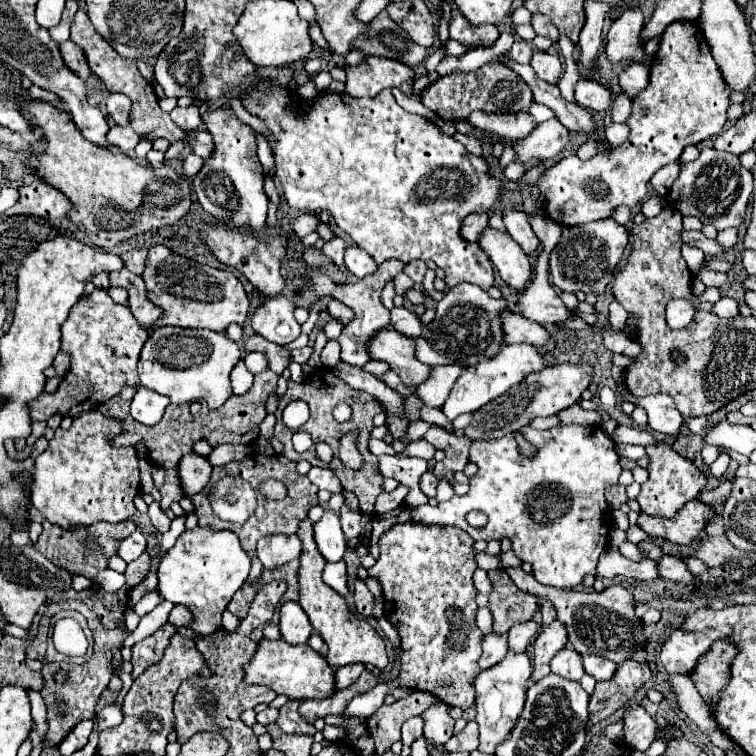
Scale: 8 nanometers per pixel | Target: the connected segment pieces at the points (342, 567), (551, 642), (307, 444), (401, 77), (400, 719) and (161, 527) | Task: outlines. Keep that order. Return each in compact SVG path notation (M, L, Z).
M340 560L340 562L334 562L334 564L326 564L324 572L322 572L322 580L332 588L336 590L338 594L348 594L348 586L346 586L346 562Z
M554 620L550 626L546 626L538 638L536 638L536 652L534 652L534 670L532 670L532 682L538 682L546 674L550 674L550 658L566 646L566 628Z
M296 431L292 441L294 449L299 453L305 452L313 445L310 435L304 431Z
M366 56L360 64L356 66L346 66L346 94L354 98L370 96L374 98L380 94L384 88L402 88L406 86L406 92L412 92L412 82L414 82L414 70L402 62L392 62L390 58L378 58L378 56Z
M412 692L402 700L396 700L390 706L380 706L368 720L368 732L376 742L376 754L382 754L384 750L388 750L394 742L400 740L400 728L404 724L404 720L408 720L410 716L422 714L422 710L426 710L426 706L430 706L430 702L438 702L438 698L432 698L432 694L426 692Z
M156 501L148 507L148 516L151 519L153 526L160 532L164 533L169 530L171 520L164 514L160 508L160 504Z

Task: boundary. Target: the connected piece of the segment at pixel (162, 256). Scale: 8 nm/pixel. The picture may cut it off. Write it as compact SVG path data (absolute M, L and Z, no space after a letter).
M154 244L148 248L148 258L142 274L146 282L146 298L162 308L162 318L156 326L180 326L180 328L208 328L224 332L228 324L244 324L248 314L248 296L242 284L228 270L216 270L206 264L198 264L190 258L174 254L170 248Z

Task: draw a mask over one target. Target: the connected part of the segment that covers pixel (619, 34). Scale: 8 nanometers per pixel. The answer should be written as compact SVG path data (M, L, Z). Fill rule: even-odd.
M640 8L624 10L610 26L606 36L606 56L610 62L646 62L638 42L644 18Z

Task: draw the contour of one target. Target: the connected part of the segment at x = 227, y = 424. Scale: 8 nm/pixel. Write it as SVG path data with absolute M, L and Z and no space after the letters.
M272 370L256 374L254 386L248 390L246 396L232 394L226 400L226 404L214 412L210 412L202 406L202 410L198 414L190 414L188 406L170 404L166 408L166 420L160 420L156 426L142 426L140 422L134 422L134 418L130 416L130 402L132 402L136 388L124 388L110 402L104 402L102 406L98 406L98 410L106 418L116 418L122 422L120 438L118 436L112 438L114 446L136 446L136 444L144 442L150 460L158 468L168 470L168 468L174 468L180 462L180 458L184 454L188 454L192 450L194 442L198 442L198 440L206 440L212 448L216 448L220 444L246 444L246 446L252 444L258 438L258 432L260 432L258 428L266 416L266 400L276 390L276 382L278 382L278 374L274 374Z

